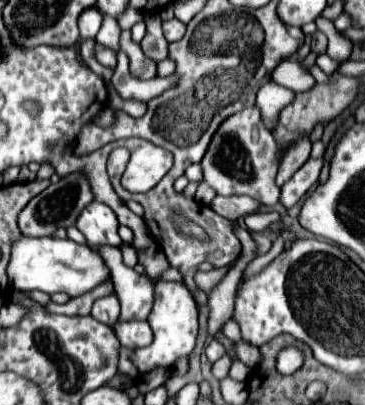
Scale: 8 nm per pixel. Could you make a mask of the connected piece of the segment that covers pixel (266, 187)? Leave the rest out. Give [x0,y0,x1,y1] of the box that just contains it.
[200,104,280,208]

